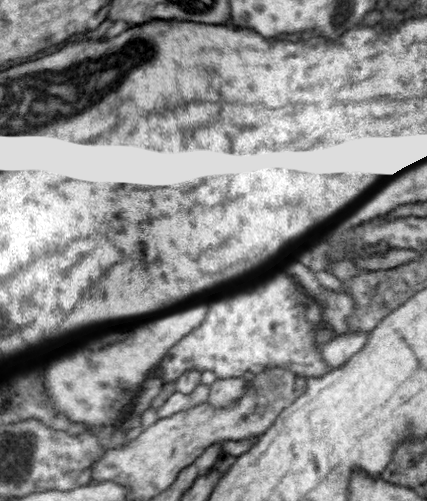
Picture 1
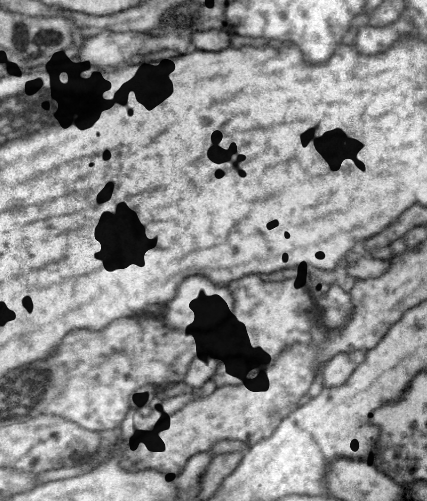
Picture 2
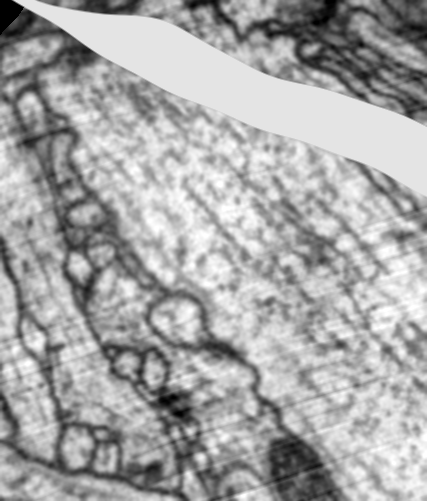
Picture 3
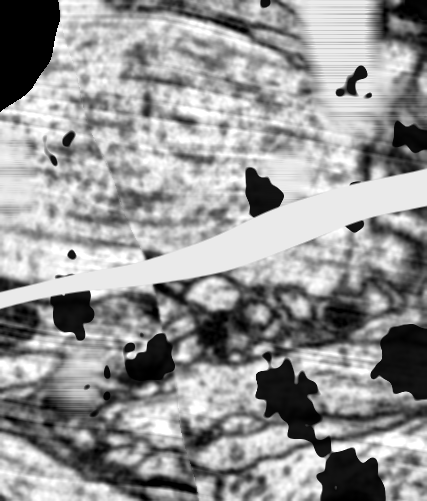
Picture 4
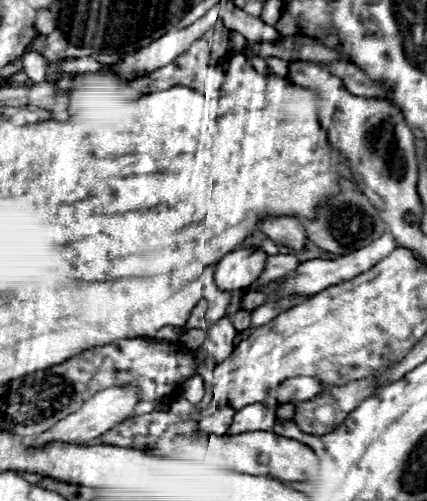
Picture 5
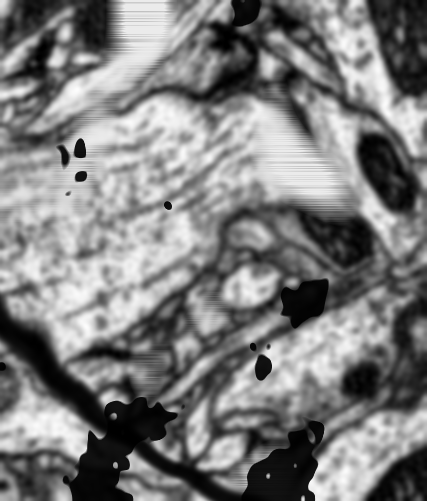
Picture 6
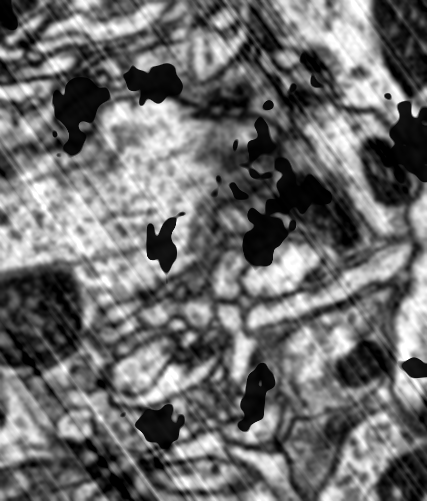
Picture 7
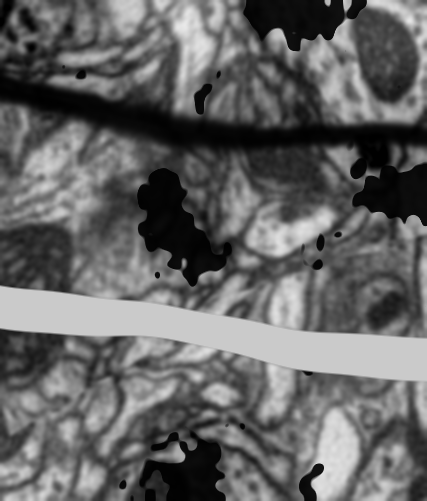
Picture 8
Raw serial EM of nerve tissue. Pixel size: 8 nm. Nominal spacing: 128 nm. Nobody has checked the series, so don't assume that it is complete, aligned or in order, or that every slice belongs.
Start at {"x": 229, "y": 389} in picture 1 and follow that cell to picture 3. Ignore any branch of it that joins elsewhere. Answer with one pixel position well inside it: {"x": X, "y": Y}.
{"x": 127, "y": 363}

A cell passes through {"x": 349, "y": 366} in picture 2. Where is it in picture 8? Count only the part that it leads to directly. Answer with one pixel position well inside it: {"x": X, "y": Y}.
{"x": 221, "y": 395}

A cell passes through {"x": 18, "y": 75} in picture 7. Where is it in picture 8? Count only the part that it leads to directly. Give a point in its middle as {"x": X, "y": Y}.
{"x": 110, "y": 90}

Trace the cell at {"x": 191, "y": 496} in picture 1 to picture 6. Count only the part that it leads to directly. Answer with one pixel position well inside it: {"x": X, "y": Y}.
{"x": 226, "y": 452}

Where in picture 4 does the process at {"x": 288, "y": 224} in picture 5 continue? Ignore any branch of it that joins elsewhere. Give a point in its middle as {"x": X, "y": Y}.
{"x": 301, "y": 309}

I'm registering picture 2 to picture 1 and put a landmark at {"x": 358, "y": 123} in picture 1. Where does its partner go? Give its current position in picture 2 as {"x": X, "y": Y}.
{"x": 348, "y": 122}

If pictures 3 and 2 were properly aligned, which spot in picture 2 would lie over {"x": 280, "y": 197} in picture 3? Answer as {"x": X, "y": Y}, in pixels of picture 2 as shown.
{"x": 187, "y": 136}

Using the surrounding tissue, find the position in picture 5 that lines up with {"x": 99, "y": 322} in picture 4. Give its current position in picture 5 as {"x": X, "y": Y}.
{"x": 123, "y": 366}

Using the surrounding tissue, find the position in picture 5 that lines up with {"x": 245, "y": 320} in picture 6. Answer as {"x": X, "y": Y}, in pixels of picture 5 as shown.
{"x": 249, "y": 294}

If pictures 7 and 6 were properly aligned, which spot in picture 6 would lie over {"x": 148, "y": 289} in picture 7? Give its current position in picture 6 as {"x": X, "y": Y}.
{"x": 131, "y": 316}

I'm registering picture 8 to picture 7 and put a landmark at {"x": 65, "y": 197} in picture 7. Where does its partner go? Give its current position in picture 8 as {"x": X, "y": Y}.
{"x": 66, "y": 152}

